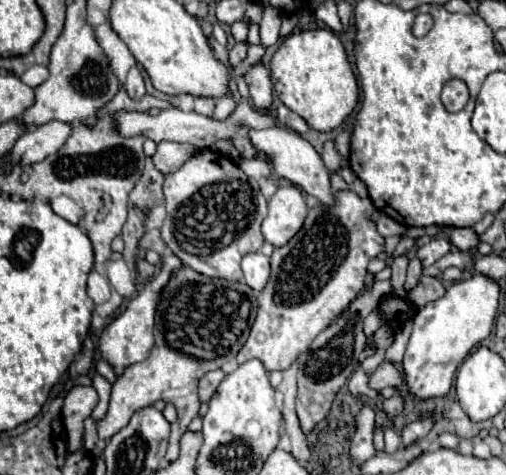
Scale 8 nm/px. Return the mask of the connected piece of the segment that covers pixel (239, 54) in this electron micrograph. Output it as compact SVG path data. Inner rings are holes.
M247 41L235 43L235 47L229 51L229 63L231 63L231 67L237 67L247 57L247 49L249 49Z

